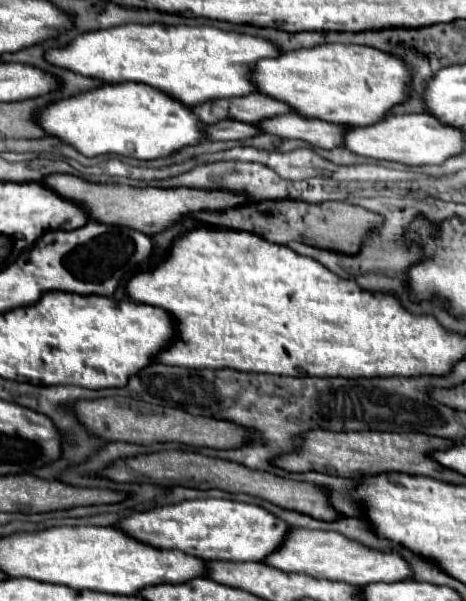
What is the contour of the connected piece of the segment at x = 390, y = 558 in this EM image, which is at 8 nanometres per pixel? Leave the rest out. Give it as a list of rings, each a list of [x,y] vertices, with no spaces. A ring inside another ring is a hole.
[[[291,529],[287,533],[287,539],[279,545],[279,549],[273,555],[267,555],[263,561],[269,567],[281,569],[285,573],[305,573],[309,577],[321,579],[321,577],[337,577],[337,581],[349,583],[349,585],[369,585],[377,581],[393,583],[403,581],[411,577],[411,571],[407,563],[397,553],[379,553],[363,547],[357,541],[349,541],[341,533],[335,531],[311,531],[311,529]],[[363,579],[363,583],[359,583]]]

